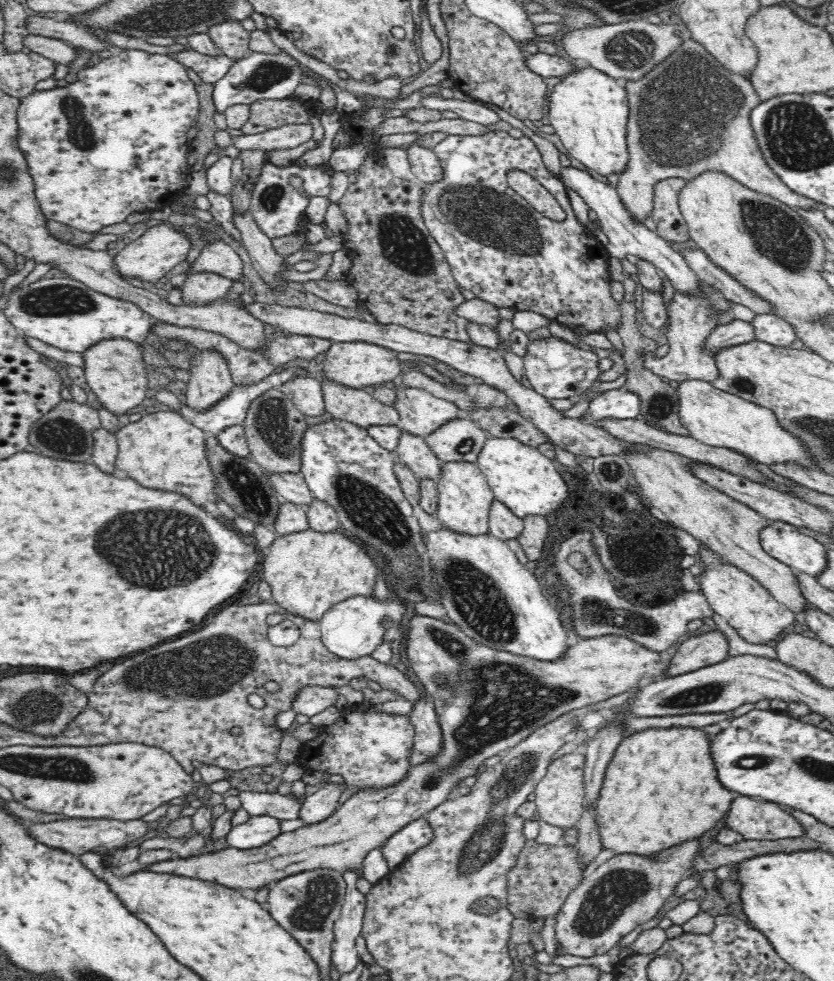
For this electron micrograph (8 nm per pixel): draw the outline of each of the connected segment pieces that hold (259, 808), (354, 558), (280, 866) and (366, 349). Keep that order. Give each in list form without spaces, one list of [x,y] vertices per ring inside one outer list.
[[[243,791],[238,796],[240,796],[241,807],[251,815],[267,814],[280,820],[300,818],[299,812],[306,798],[306,795],[298,797],[292,792],[282,795],[279,792]]]
[[[312,529],[276,537],[262,555],[262,575],[271,586],[272,601],[284,610],[310,621],[320,621],[326,610],[337,602],[354,596],[368,596],[372,593],[376,575],[377,562],[362,546],[342,531],[318,533]]]
[[[413,613],[407,618],[405,626],[407,654],[412,670],[424,685],[424,690],[430,694],[434,712],[438,715],[440,750],[432,758],[428,758],[429,760],[424,763],[421,761],[421,764],[411,764],[406,776],[392,786],[360,788],[326,820],[314,824],[306,823],[297,830],[280,833],[264,846],[248,850],[228,847],[215,853],[196,855],[187,859],[160,861],[149,865],[149,869],[152,872],[216,882],[230,888],[239,886],[258,889],[262,886],[271,886],[286,876],[317,868],[331,868],[341,873],[353,870],[358,878],[363,878],[363,860],[371,850],[379,848],[407,824],[424,818],[433,808],[453,797],[458,786],[463,784],[463,779],[466,776],[476,776],[480,765],[483,765],[487,758],[494,754],[502,754],[506,749],[516,746],[520,740],[530,736],[536,727],[544,726],[566,712],[575,710],[582,712],[591,704],[618,696],[630,688],[636,688],[644,674],[648,678],[659,680],[658,676],[662,676],[662,670],[668,666],[668,661],[660,662],[657,652],[618,635],[582,639],[575,645],[568,646],[566,652],[556,660],[535,660],[484,646],[445,619],[429,618]]]
[[[364,340],[354,342],[334,342],[326,351],[326,359],[319,366],[319,372],[338,384],[359,388],[361,386],[382,385],[396,378],[402,370],[401,361],[394,350]]]

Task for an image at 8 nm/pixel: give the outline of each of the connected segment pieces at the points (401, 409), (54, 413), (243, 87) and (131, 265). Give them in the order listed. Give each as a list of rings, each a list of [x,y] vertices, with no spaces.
[[[404,385],[393,389],[393,407],[399,412],[395,425],[410,434],[425,436],[459,416],[460,410],[454,403],[438,398],[427,390]]]
[[[62,399],[54,408],[50,408],[44,416],[32,424],[28,434],[28,444],[36,447],[44,456],[70,462],[92,462],[92,432],[100,428],[101,422],[96,409],[87,403],[78,403]]]
[[[282,51],[280,56],[270,54],[249,53],[242,60],[234,63],[230,71],[218,83],[214,84],[212,94],[216,113],[224,114],[225,110],[235,104],[252,104],[260,99],[282,100],[295,95],[301,84],[304,70],[298,62]]]
[[[164,221],[152,225],[137,239],[130,241],[118,254],[113,254],[115,268],[122,278],[138,278],[138,280],[154,284],[170,268],[186,260],[188,252],[194,246],[195,242],[191,242],[189,234],[183,230],[182,226],[175,226],[169,222],[166,224]]]

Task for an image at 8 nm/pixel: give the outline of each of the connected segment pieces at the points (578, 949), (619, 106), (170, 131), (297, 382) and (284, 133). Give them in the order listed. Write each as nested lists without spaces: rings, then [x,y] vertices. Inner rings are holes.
[[[700,837],[684,840],[672,848],[665,848],[656,854],[617,854],[602,865],[598,866],[567,896],[560,912],[554,917],[555,939],[557,946],[561,946],[566,954],[580,956],[580,958],[592,958],[598,954],[606,954],[614,946],[618,946],[620,940],[637,926],[652,920],[664,906],[664,902],[670,899],[676,890],[676,886],[691,871],[691,860],[700,847]]]
[[[583,62],[577,64],[573,74],[559,79],[562,81],[549,96],[548,120],[568,155],[602,176],[622,172],[629,160],[626,143],[629,102],[623,82]]]
[[[129,49],[121,52],[119,56],[102,60],[78,72],[77,78],[74,83],[68,84],[64,88],[55,87],[49,90],[34,91],[21,99],[17,110],[17,146],[28,164],[28,173],[34,181],[34,195],[38,199],[38,205],[44,216],[82,232],[90,233],[118,224],[126,220],[128,214],[132,214],[132,212],[141,213],[145,210],[151,211],[154,208],[172,206],[173,201],[184,195],[186,180],[191,174],[188,160],[186,160],[191,150],[186,132],[188,132],[188,128],[192,127],[192,122],[197,121],[198,112],[200,112],[198,94],[194,88],[195,83],[187,75],[184,65],[170,55],[150,54],[142,50]]]
[[[315,374],[296,375],[290,380],[286,380],[282,386],[278,386],[278,390],[282,391],[290,400],[302,411],[306,416],[320,416],[324,414],[324,397],[320,380]]]
[[[284,125],[260,134],[249,134],[232,137],[232,146],[240,152],[262,150],[265,153],[274,150],[296,148],[311,140],[312,125]]]

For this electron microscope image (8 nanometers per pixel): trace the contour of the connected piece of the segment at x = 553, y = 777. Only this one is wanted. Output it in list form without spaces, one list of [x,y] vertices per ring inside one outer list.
[[[582,750],[566,753],[552,760],[544,778],[535,788],[535,803],[541,820],[558,826],[564,831],[566,828],[577,825],[580,814],[584,812],[584,802],[586,802],[582,784],[584,768],[585,755]]]

